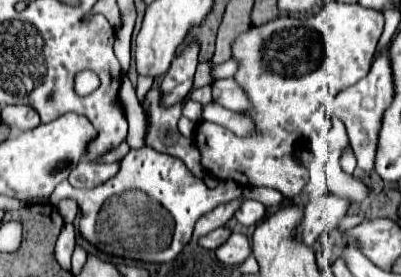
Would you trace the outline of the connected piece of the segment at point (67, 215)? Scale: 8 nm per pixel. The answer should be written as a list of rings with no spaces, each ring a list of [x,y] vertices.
[[[64,199],[57,205],[57,209],[65,219],[64,222],[66,225],[72,225],[77,215],[78,208],[78,204],[71,199]]]

